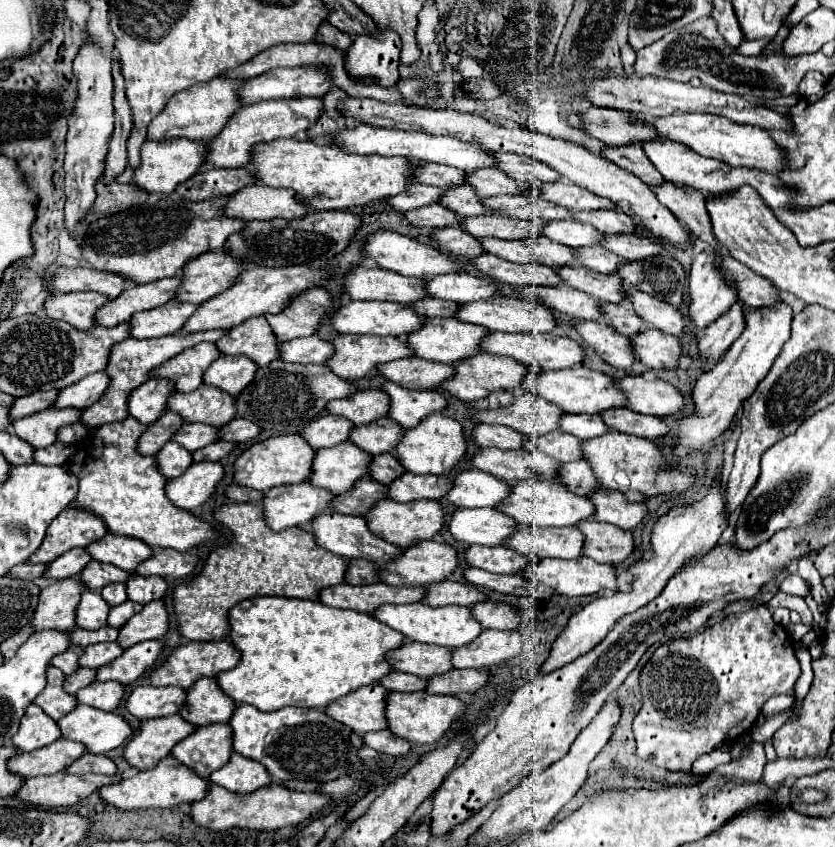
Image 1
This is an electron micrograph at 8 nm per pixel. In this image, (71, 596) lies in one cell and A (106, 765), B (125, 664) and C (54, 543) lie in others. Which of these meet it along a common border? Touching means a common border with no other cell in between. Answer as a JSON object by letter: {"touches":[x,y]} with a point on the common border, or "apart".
{"A":"apart","B":"apart","C":"apart"}

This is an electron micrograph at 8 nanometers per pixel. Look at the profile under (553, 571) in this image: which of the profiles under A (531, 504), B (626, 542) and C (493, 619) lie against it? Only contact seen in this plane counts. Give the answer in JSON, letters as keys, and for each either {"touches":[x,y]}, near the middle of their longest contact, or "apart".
{"A":"apart","B":{"touches":[597,560]},"C":"apart"}

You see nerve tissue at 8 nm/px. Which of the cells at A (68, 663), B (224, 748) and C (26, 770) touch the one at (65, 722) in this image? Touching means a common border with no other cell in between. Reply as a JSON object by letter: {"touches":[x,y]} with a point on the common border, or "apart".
{"A":"apart","B":"apart","C":{"touches":[75,741]}}

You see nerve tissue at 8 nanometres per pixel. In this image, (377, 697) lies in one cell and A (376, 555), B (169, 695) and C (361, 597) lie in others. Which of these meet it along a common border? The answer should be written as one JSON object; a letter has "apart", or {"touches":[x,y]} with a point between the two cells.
{"A":"apart","B":"apart","C":"apart"}

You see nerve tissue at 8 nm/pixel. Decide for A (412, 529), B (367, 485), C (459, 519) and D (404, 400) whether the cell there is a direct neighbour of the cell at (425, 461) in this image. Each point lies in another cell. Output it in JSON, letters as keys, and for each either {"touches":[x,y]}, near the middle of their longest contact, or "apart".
{"A":"apart","B":"apart","C":"apart","D":{"touches":[423,419]}}

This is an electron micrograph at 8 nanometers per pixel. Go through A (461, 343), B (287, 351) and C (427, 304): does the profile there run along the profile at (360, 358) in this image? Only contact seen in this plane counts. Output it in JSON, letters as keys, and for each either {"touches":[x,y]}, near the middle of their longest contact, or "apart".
{"A":{"touches":[408,347]},"B":{"touches":[333,351]},"C":"apart"}

